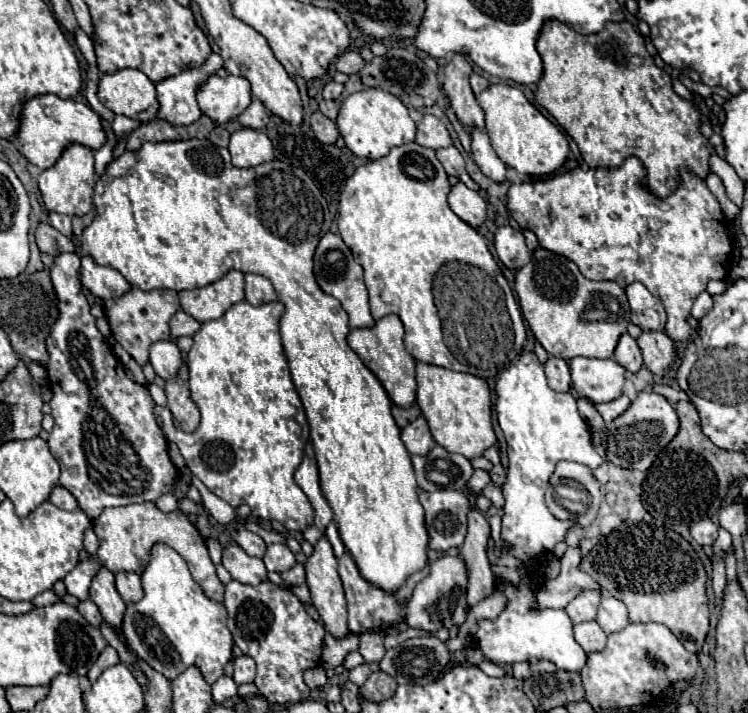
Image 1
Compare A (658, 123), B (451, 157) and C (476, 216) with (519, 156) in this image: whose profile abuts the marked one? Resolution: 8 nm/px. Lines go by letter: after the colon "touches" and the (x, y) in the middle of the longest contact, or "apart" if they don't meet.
A: touches (560, 127)
B: apart
C: apart

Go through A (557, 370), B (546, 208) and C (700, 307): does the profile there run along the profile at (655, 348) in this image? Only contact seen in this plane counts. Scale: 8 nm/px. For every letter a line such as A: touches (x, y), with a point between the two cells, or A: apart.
A: apart
B: touches (669, 335)
C: apart

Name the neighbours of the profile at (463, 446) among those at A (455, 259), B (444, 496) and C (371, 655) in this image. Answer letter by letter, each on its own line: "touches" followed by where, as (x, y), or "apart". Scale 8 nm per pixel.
A: touches (451, 369)
B: apart
C: apart

